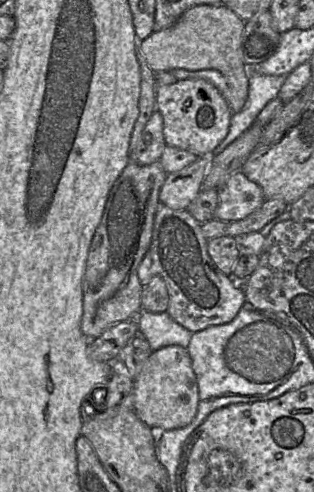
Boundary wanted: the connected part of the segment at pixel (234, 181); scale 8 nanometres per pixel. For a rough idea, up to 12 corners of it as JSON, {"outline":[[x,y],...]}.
{"outline":[[241,171],[216,191],[214,218],[244,219],[265,201]]}

